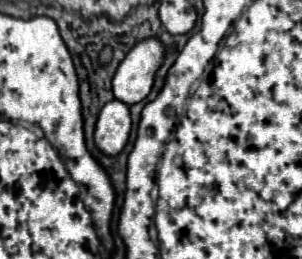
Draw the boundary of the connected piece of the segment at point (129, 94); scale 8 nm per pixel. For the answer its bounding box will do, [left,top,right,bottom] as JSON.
[112,37,164,105]

